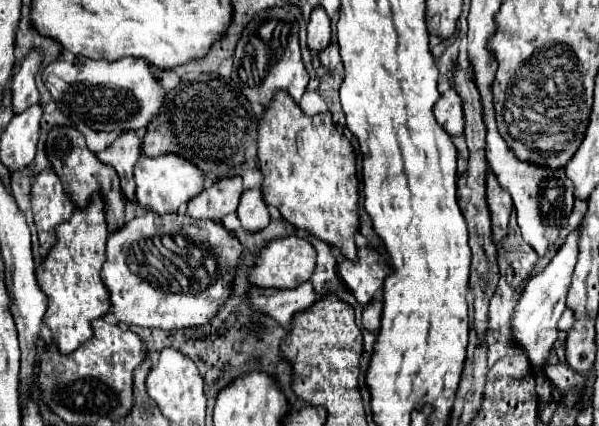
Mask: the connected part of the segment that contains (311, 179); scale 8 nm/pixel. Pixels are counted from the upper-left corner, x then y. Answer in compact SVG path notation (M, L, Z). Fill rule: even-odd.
M277 92L257 124L257 154L263 174L263 198L279 208L281 216L299 230L337 246L349 260L357 260L355 232L359 228L359 180L355 152L337 132L331 112L307 116L293 98Z

